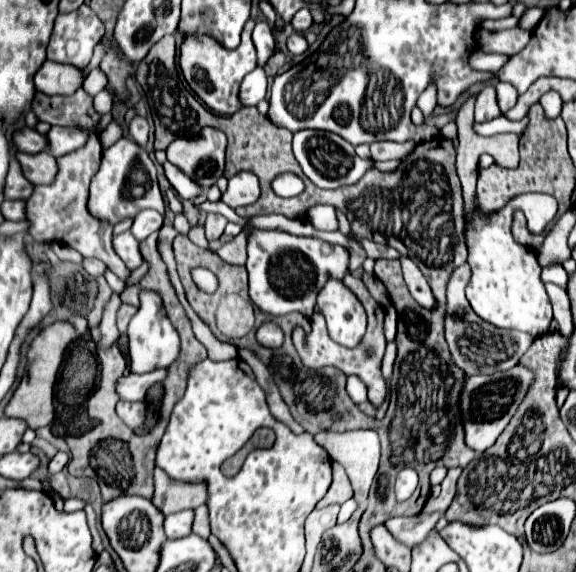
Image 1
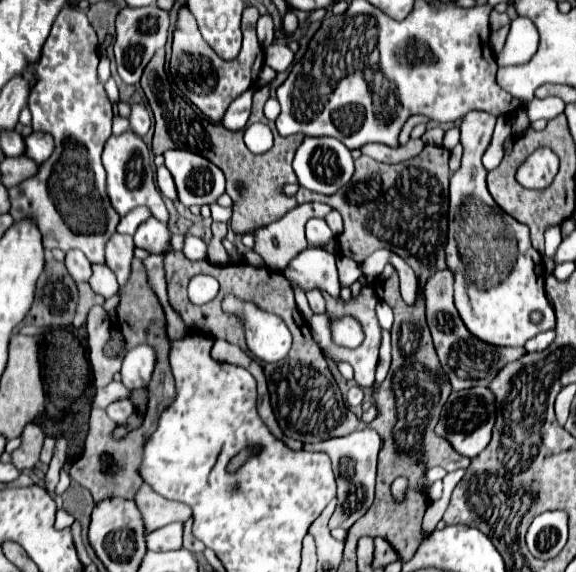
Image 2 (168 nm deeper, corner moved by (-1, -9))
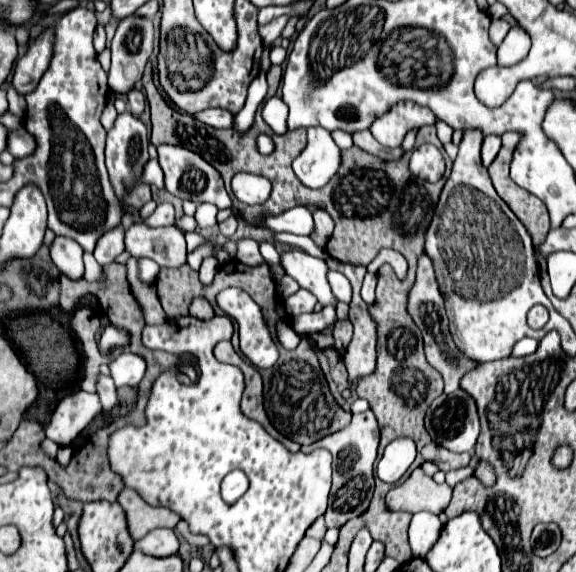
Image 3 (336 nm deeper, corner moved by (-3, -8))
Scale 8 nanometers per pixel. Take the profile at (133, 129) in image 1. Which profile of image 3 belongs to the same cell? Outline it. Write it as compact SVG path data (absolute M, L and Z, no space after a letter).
M131 88L131 90L127 92L127 104L129 104L129 110L131 110L135 116L139 116L139 114L145 110L145 106L147 106L145 94L141 92L141 90L137 90L137 88Z

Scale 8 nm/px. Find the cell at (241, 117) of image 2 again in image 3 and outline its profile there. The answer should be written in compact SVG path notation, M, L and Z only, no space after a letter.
M207 108L207 110L201 110L199 114L193 114L193 118L213 128L231 128L233 124L233 114L223 108Z

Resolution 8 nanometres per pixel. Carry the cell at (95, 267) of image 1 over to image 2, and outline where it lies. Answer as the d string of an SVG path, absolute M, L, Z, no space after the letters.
M77 249L67 251L65 265L67 265L67 269L69 269L69 273L73 275L75 281L89 281L91 273L93 273L89 259L81 251L77 251Z

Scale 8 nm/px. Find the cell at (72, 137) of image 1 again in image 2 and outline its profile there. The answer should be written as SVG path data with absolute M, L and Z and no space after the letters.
M31 133L29 137L25 137L25 145L25 155L31 157L37 165L45 163L45 159L49 159L49 155L53 153L53 137L49 133Z

